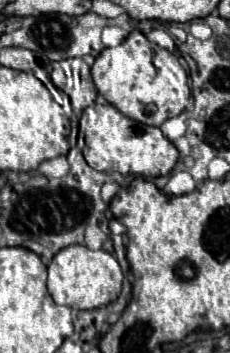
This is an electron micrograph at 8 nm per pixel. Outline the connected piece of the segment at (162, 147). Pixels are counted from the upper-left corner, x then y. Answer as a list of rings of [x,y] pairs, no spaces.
[[[92,104],[82,112],[80,124],[84,128],[84,158],[98,172],[120,172],[134,176],[166,176],[178,160],[176,146],[162,134],[160,128],[134,122],[120,114],[112,104]]]

